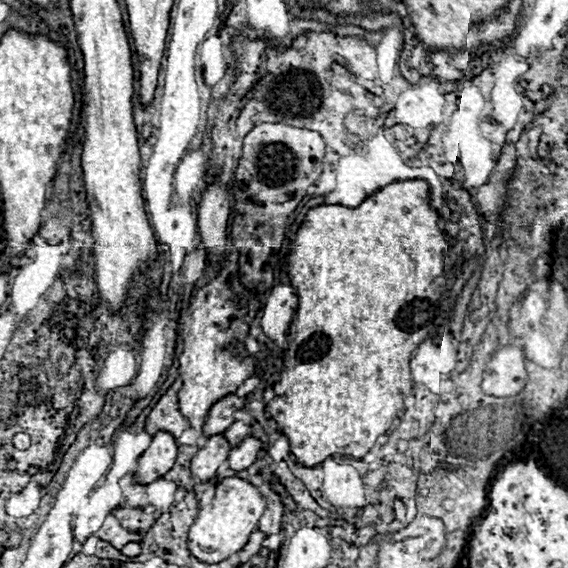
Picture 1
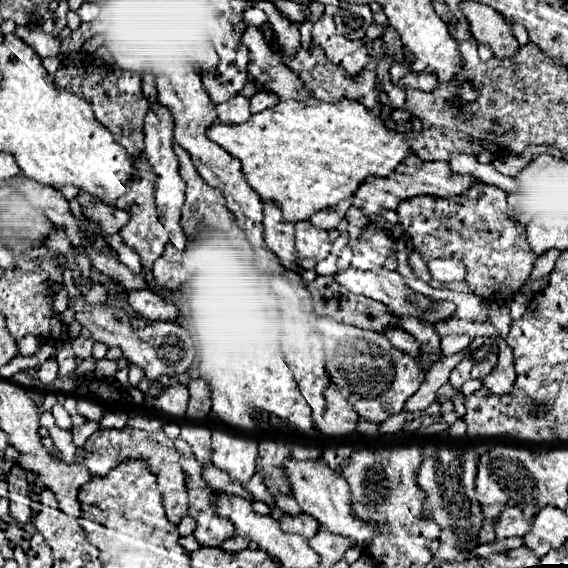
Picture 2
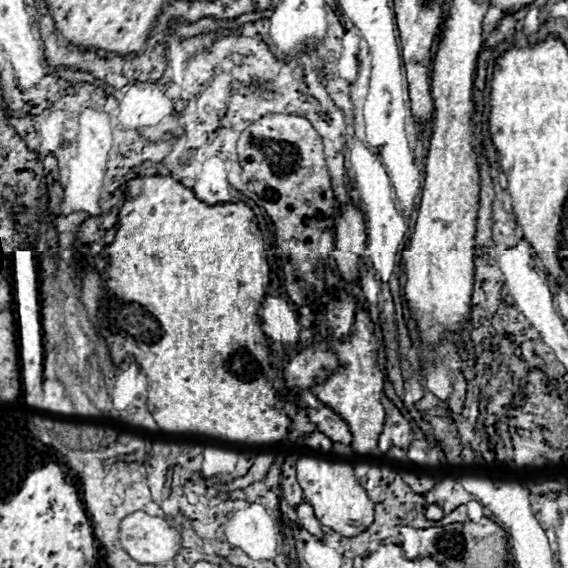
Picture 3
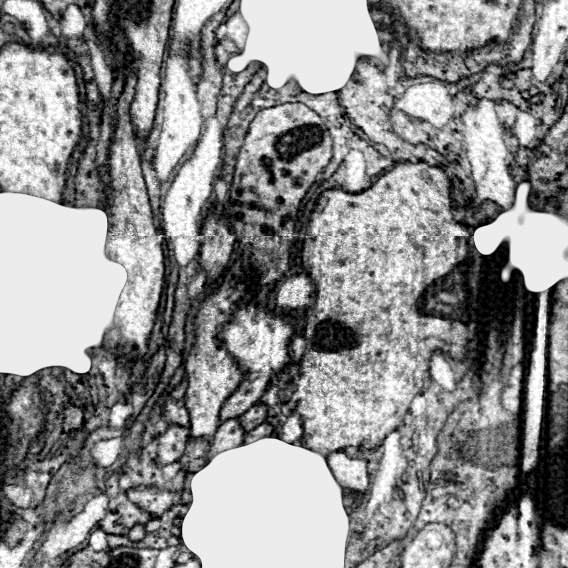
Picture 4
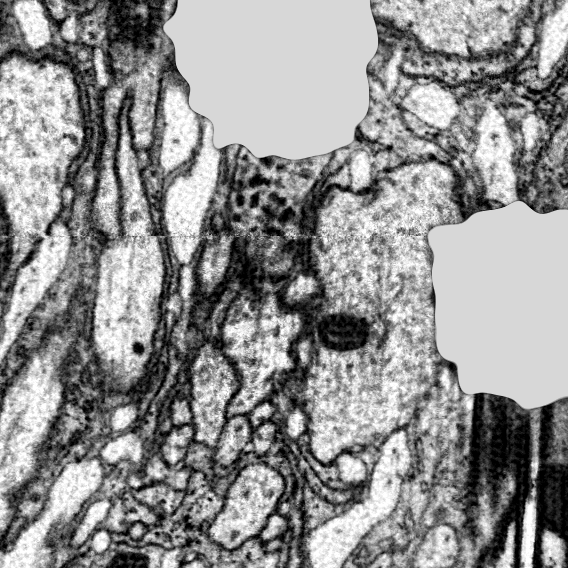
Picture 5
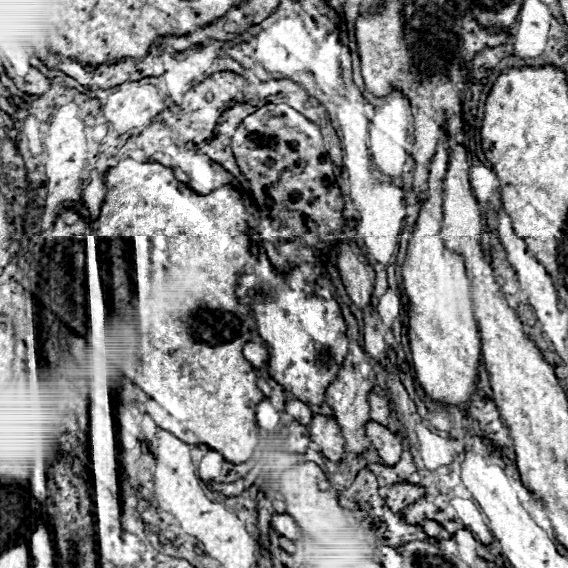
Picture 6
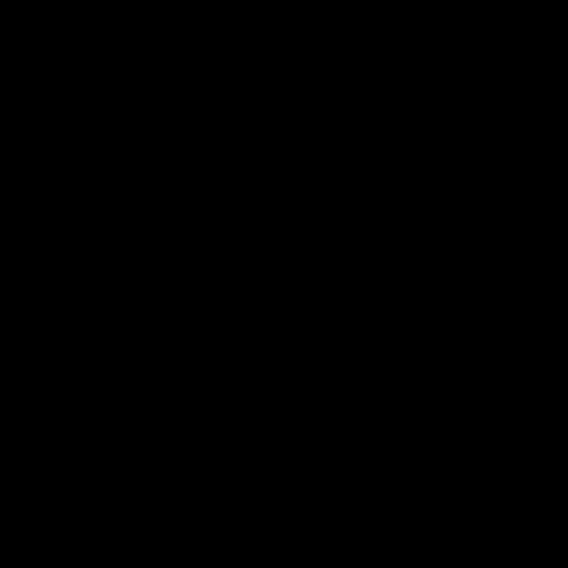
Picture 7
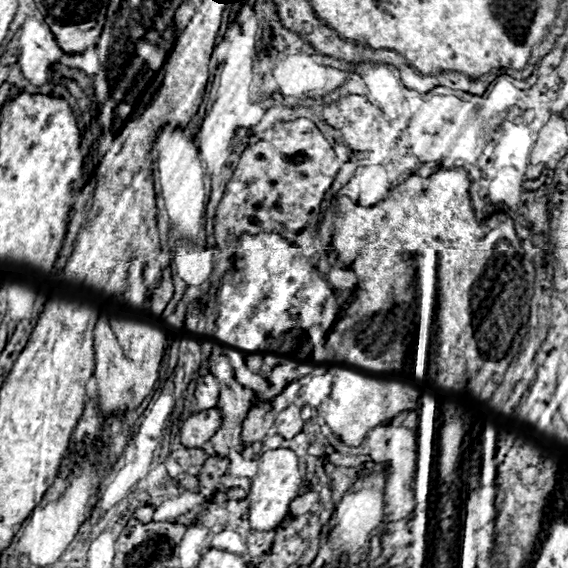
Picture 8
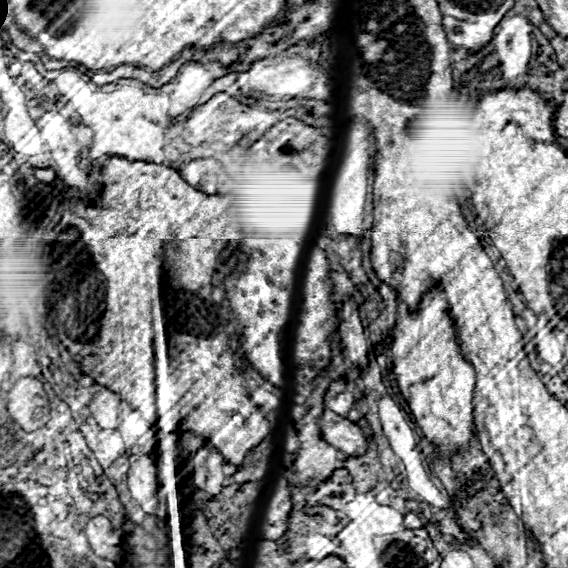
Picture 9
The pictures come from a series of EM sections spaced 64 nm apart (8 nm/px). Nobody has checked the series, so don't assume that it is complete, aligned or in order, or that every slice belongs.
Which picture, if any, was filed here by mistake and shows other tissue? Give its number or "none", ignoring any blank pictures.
2

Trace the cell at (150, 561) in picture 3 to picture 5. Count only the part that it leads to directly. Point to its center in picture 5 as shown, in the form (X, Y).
(438, 550)

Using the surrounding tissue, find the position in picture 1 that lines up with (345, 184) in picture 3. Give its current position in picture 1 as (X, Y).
(219, 181)

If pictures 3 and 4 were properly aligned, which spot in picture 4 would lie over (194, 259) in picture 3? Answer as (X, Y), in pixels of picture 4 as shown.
(372, 243)

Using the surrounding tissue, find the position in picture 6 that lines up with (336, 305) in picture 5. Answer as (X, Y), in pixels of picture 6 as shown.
(231, 305)

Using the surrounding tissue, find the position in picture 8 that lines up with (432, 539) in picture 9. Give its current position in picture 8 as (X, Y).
(127, 530)

